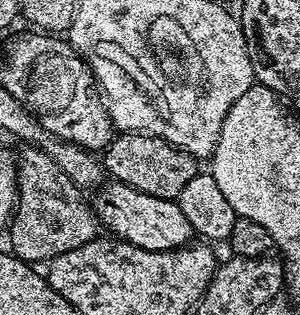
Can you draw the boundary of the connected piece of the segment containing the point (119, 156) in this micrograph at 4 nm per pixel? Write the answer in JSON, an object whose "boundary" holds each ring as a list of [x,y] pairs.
{"boundary":[[[146,134],[117,135],[105,149],[102,156],[105,171],[118,182],[132,188],[137,188],[147,195],[157,196],[158,199],[175,198],[186,188],[187,181],[192,180],[200,172],[200,164],[184,150],[171,146],[160,137]]]}

